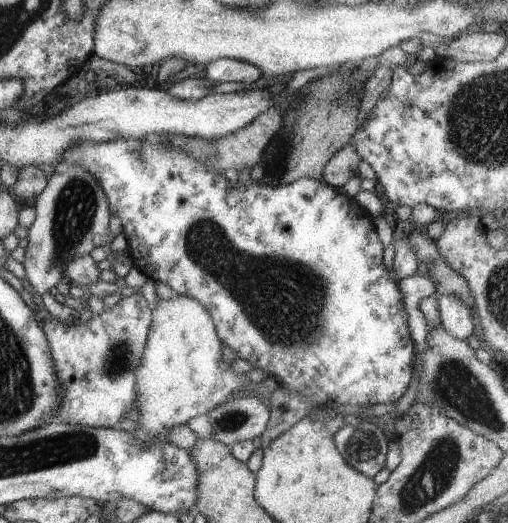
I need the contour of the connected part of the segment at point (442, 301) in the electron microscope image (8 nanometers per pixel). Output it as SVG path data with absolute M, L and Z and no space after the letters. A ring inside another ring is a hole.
M448 294L435 295L442 328L454 338L466 341L474 332L472 308L452 294L450 296Z

